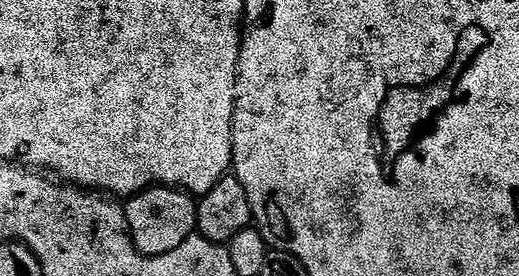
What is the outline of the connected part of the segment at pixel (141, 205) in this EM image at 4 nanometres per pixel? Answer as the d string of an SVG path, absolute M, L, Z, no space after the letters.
M155 186L135 192L125 201L124 211L132 242L144 256L159 256L176 250L180 242L195 235L198 227L198 206L195 197L180 188Z

